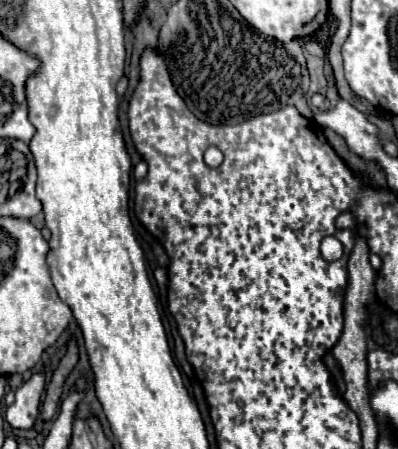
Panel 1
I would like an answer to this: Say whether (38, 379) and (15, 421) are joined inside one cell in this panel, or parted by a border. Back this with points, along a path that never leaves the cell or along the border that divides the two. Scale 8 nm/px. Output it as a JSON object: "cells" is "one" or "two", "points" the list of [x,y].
{"cells":"one","points":[[26,408]]}

